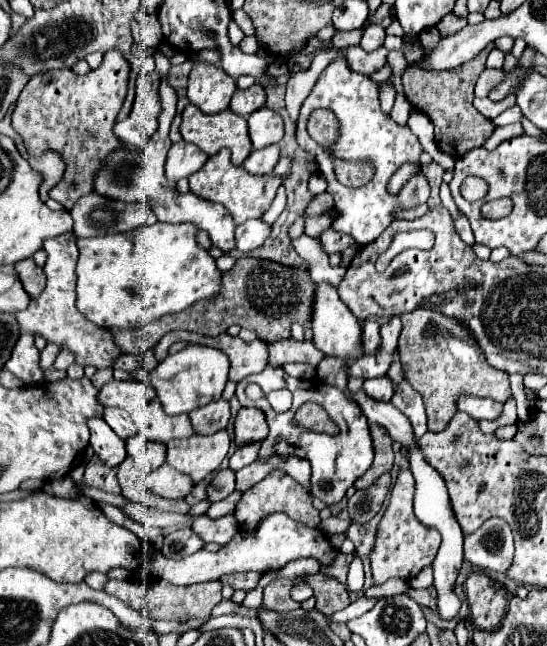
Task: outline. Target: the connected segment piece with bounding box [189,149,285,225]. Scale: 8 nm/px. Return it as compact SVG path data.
M221 149L217 155L209 157L197 173L189 177L189 187L195 195L221 203L231 213L235 225L241 225L247 219L263 217L283 179L283 175L251 175L243 167L233 167L229 161L229 149Z

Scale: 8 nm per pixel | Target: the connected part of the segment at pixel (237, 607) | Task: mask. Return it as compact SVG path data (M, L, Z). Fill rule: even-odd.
M223 599L213 608L211 617L207 619L207 621L215 617L228 614L258 619L257 609L249 609L244 607L242 604L237 604L231 600Z

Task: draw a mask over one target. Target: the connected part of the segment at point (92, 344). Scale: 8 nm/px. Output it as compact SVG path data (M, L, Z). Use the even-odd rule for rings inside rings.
M63 233L43 241L43 249L47 251L47 263L43 267L47 275L47 287L37 299L31 299L31 305L25 311L19 311L15 317L23 333L39 335L47 343L57 345L59 349L67 349L73 353L75 363L81 367L93 365L95 369L113 367L115 359L121 355L121 349L115 345L113 335L107 329L91 325L83 319L83 315L75 307L75 265L77 265L77 245L73 233Z

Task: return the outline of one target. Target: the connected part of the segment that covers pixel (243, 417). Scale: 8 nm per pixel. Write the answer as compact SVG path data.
M241 407L235 417L235 441L237 445L263 441L267 437L267 419L261 409Z

